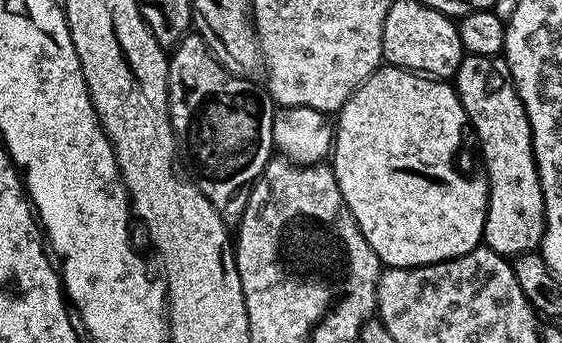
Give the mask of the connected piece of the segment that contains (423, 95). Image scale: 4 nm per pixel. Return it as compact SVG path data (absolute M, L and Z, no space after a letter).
M384 65L375 71L345 103L343 109L338 111L339 126L337 122L337 137L333 142L333 169L335 178L339 182L341 196L346 213L354 219L359 230L364 234L365 240L373 248L384 267L397 266L431 266L434 262L448 262L450 258L460 258L473 252L483 242L483 229L487 219L487 195L489 187L486 181L466 178L455 168L455 161L459 158L459 149L463 146L463 129L468 129L467 114L463 111L463 104L454 85L443 80L436 80L418 72L401 70L397 66Z

